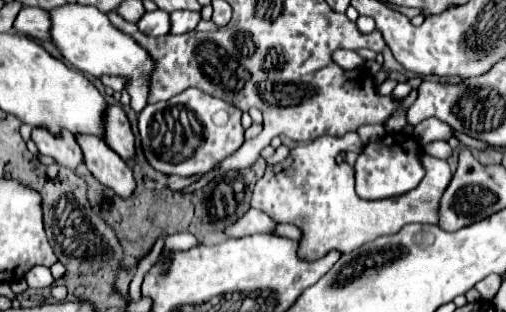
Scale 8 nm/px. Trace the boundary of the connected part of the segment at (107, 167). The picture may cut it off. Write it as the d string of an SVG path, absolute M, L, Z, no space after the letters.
M77 136L79 146L83 148L85 166L89 172L117 196L127 198L133 194L135 178L131 166L121 160L103 140L97 136Z

